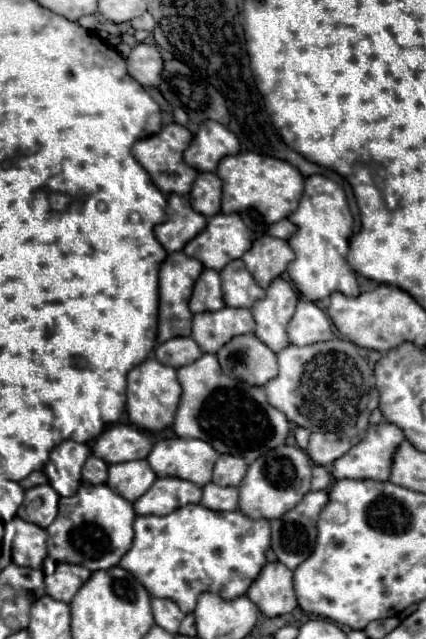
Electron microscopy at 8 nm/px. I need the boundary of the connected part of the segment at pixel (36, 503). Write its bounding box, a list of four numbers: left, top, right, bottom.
[17,484,59,528]

